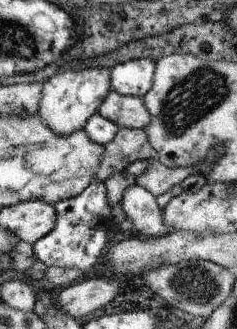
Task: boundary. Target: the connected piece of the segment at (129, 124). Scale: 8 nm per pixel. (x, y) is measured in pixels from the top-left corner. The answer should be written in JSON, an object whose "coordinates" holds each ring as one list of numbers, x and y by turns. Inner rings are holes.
{"coordinates":[[110,90,103,104,99,106,98,114,129,129,143,129,151,122,151,114,143,97,124,96,115,90]]}

